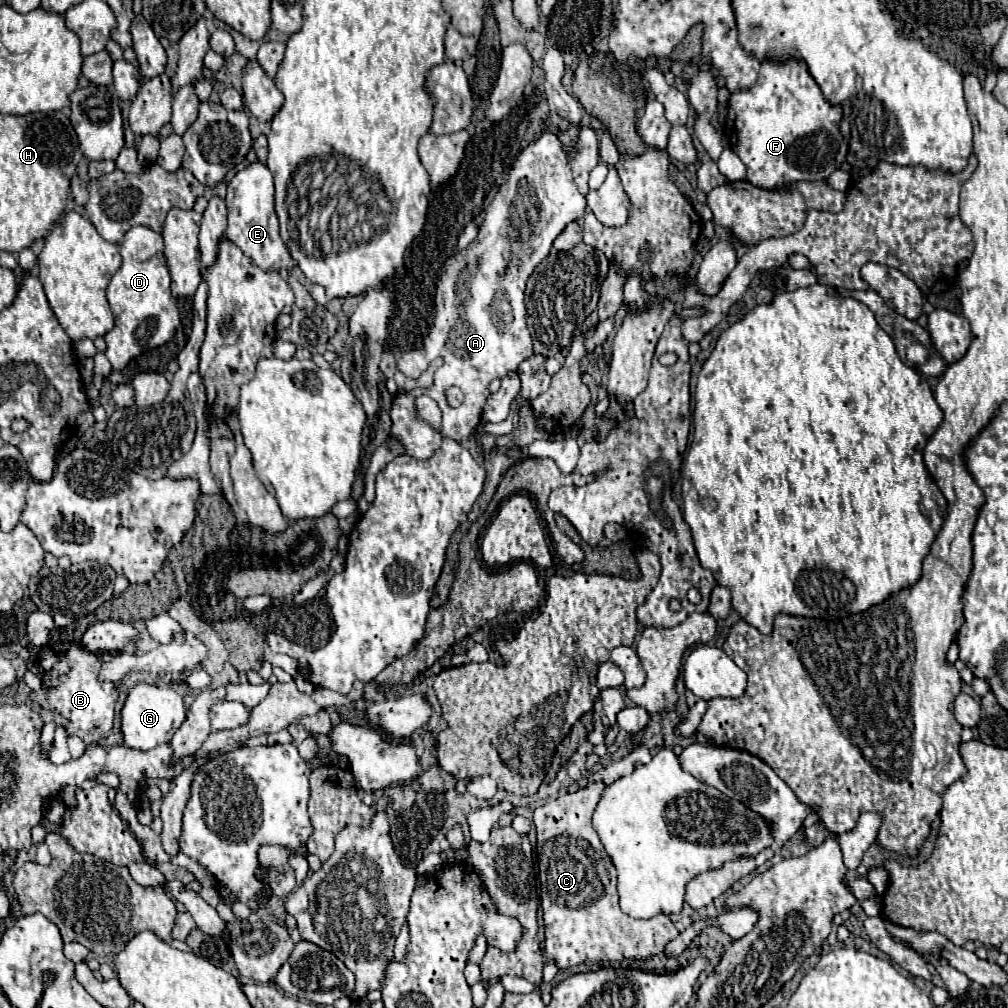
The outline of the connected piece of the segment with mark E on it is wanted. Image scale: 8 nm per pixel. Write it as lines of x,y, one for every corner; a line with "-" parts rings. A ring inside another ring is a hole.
256,162
248,168
240,170
232,182
228,184
226,206
228,206
228,230
226,238
234,242
254,266
262,268
264,272
290,272
298,262
290,256
286,244
278,234
278,218
274,212
274,176
268,166

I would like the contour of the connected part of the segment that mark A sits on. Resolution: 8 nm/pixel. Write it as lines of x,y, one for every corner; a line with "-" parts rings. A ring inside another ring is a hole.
544,132
514,160
506,182
500,186
484,216
478,236
444,262
434,296
434,324
422,348
406,350
396,358
398,370
414,380
420,378
432,362
440,362
430,388
414,388
412,392
396,394
392,400
390,438
400,442
408,456
430,458
442,442
442,436
450,436
456,442
468,440
480,422
482,406
490,396
488,386
492,378
506,376
534,354
526,324
526,282
534,268
548,256
556,236
570,222
582,218
584,210
586,198
572,180
562,142
556,134
-
450,386
458,386
464,394
458,408
446,402
446,390
-
420,394
428,394
438,402
442,410
440,434
430,426
420,426
412,404

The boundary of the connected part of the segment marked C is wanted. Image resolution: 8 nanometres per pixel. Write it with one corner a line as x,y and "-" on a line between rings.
594,782
576,792
566,792
534,810
534,826
538,830
540,904
546,924
544,950
560,970
578,964
648,960
662,954
664,946
678,936
676,926
664,914
650,920
634,920
618,908
616,868
592,826
592,812
604,788
606,784

